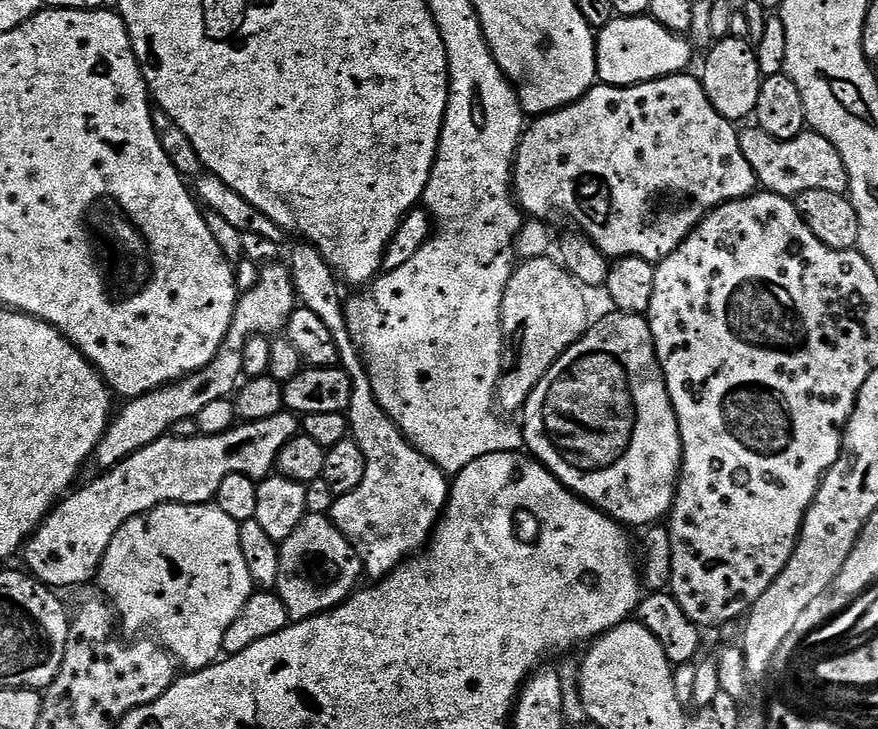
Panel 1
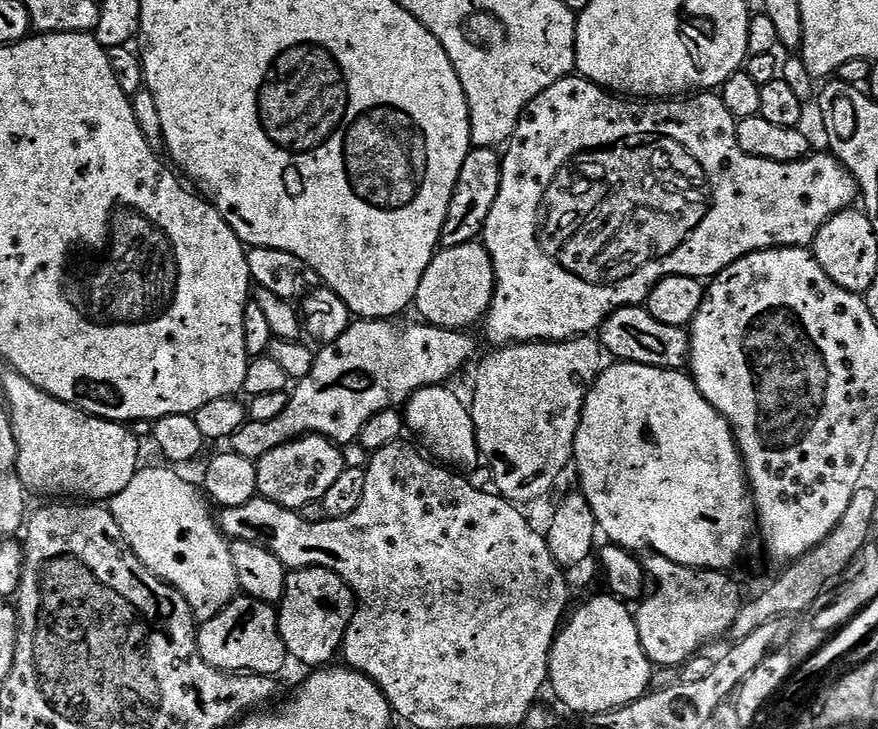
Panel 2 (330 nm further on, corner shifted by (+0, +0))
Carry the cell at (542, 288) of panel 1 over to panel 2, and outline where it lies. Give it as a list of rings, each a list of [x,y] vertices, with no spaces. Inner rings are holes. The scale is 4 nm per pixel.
[[[591,335],[535,344],[500,346],[485,358],[476,372],[476,389],[472,392],[470,411],[476,431],[477,446],[483,463],[492,471],[495,491],[505,500],[525,506],[544,496],[556,484],[564,467],[573,463],[572,447],[582,418],[584,399],[602,371],[602,347]]]

